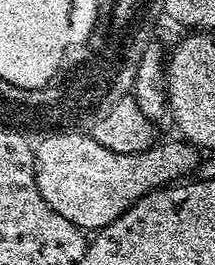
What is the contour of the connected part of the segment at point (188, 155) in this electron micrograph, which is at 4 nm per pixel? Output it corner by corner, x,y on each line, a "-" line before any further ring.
54,130
54,135
49,135
35,147
35,162
37,164
37,184
39,193
59,217
67,217
75,226
86,233
96,233
102,227
111,225
125,211
130,211
147,193
159,187
170,186
174,181
184,180
198,170
198,148
188,141
181,143
161,143
132,155
131,153
111,153
99,141
95,141
92,134
81,131

